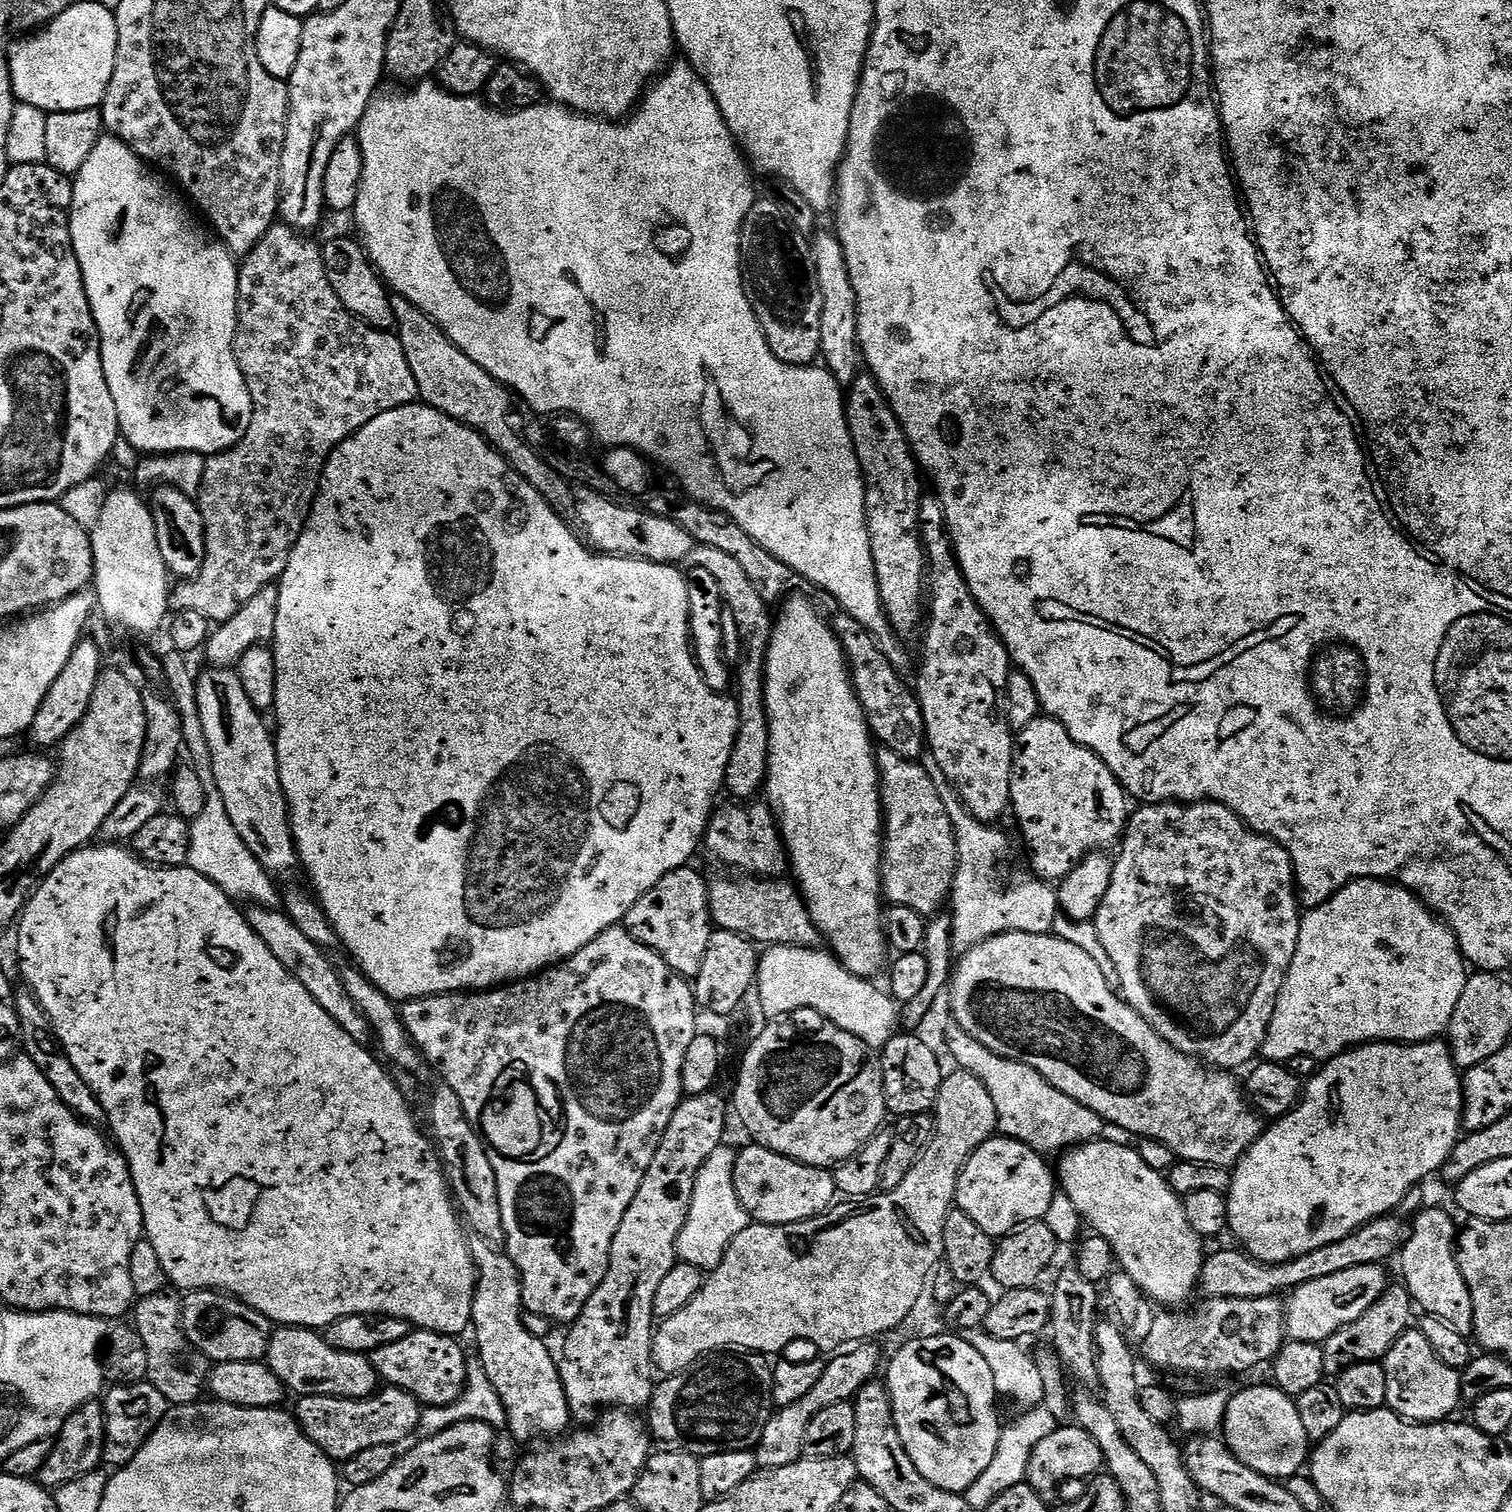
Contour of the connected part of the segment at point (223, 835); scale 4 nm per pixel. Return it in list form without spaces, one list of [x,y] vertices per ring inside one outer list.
[[[211,766],[199,769],[202,782],[206,786],[206,810],[198,818],[192,820],[190,830],[190,854],[187,867],[193,868],[198,874],[210,878],[221,888],[233,902],[249,900],[247,903],[261,908],[279,909],[282,904],[281,889],[276,889],[273,873],[268,872],[250,854],[246,842],[238,838],[238,830],[234,830],[234,822],[230,822],[230,814],[226,814],[226,802],[222,802],[222,794],[216,785],[214,770]]]

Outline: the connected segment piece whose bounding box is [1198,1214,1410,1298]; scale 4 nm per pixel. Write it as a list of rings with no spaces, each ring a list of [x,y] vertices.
[[[1389,1214],[1371,1220],[1358,1230],[1346,1234],[1346,1238],[1338,1242],[1330,1242],[1330,1246],[1321,1246],[1319,1250],[1310,1250],[1310,1254],[1302,1254],[1290,1262],[1267,1264],[1256,1260],[1243,1250],[1235,1252],[1232,1248],[1224,1248],[1205,1259],[1200,1271],[1199,1291],[1208,1298],[1266,1298],[1291,1293],[1293,1288],[1306,1286],[1306,1282],[1318,1282],[1318,1278],[1330,1278],[1330,1274],[1342,1274],[1342,1270],[1354,1270],[1354,1266],[1383,1265],[1397,1255],[1408,1239],[1410,1231],[1407,1223],[1399,1220],[1399,1215]]]

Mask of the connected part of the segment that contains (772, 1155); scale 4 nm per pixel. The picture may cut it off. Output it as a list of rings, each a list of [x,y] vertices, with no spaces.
[[[759,1144],[740,1148],[734,1166],[734,1190],[757,1224],[797,1224],[828,1211],[837,1199],[836,1177],[829,1169],[811,1168]]]

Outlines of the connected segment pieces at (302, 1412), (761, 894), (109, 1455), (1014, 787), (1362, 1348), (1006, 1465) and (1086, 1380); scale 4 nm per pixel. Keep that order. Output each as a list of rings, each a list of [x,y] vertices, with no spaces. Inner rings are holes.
[[[384,1386],[365,1400],[343,1400],[333,1396],[301,1396],[295,1401],[294,1415],[300,1428],[334,1462],[343,1462],[370,1450],[370,1446],[403,1445],[407,1436],[417,1435],[422,1405],[401,1388]]]
[[[736,878],[740,880],[712,880],[708,885],[708,909],[712,923],[721,932],[742,934],[757,946],[794,946],[795,948],[814,948],[821,943],[822,937],[818,926],[810,918],[808,905],[803,896],[791,883],[783,884],[780,878]]]
[[[117,1384],[107,1389],[103,1397],[104,1417],[106,1418],[106,1438],[104,1439],[103,1463],[109,1469],[125,1468],[134,1458],[138,1458],[138,1450],[146,1446],[150,1434],[164,1421],[170,1411],[168,1399],[153,1384]]]
[[[1043,714],[1030,722],[1026,730],[1015,733],[1010,798],[1010,812],[1016,815],[1020,823],[1020,832],[1028,847],[1028,860],[1032,863],[1031,871],[1045,882],[1059,882],[1090,853],[1111,849],[1111,844],[1115,845],[1123,837],[1128,826],[1130,797],[1110,766],[1106,766],[1106,762],[1102,762],[1094,750],[1074,742],[1062,722]]]
[[[1389,1283],[1388,1289],[1378,1298],[1378,1302],[1374,1302],[1374,1306],[1370,1306],[1370,1310],[1366,1310],[1366,1314],[1362,1314],[1358,1322],[1350,1322],[1342,1326],[1342,1330],[1334,1330],[1334,1334],[1324,1340],[1322,1366],[1325,1377],[1340,1376],[1350,1366],[1362,1362],[1383,1361],[1390,1346],[1394,1346],[1394,1342],[1398,1342],[1398,1338],[1402,1338],[1402,1334],[1409,1331],[1412,1308],[1414,1312],[1414,1301],[1403,1283]]]
[[[966,1330],[962,1335],[966,1342],[970,1342],[974,1346],[974,1350],[978,1350],[978,1354],[982,1354],[982,1358],[986,1358],[986,1363],[990,1365],[990,1374],[994,1374],[996,1391],[1003,1399],[1005,1396],[1006,1399],[1013,1400],[1016,1404],[1036,1404],[1036,1408],[1030,1409],[1025,1416],[1018,1417],[1013,1424],[1005,1423],[1001,1427],[998,1450],[994,1450],[994,1459],[990,1461],[990,1466],[986,1466],[986,1470],[982,1470],[982,1474],[978,1474],[978,1478],[974,1478],[971,1486],[963,1492],[966,1502],[970,1502],[970,1506],[974,1506],[978,1510],[986,1510],[990,1506],[990,1502],[994,1502],[994,1498],[998,1498],[998,1494],[1006,1494],[1006,1490],[1010,1490],[1010,1486],[1018,1486],[1027,1481],[1030,1454],[1034,1454],[1034,1446],[1038,1446],[1038,1442],[1042,1442],[1042,1438],[1054,1434],[1054,1430],[1058,1427],[1058,1421],[1050,1414],[1049,1410],[1040,1406],[1043,1405],[1041,1375],[1038,1374],[1035,1355],[1031,1351],[1028,1353],[1023,1348],[1025,1346],[1023,1343],[1014,1340],[999,1340],[983,1330]]]
[[[1075,1266],[1064,1269],[1050,1290],[1052,1306],[1048,1328],[1052,1332],[1051,1345],[1071,1377],[1082,1382],[1081,1385],[1086,1388],[1095,1387],[1099,1383],[1096,1350],[1098,1292],[1097,1285],[1087,1282]]]

